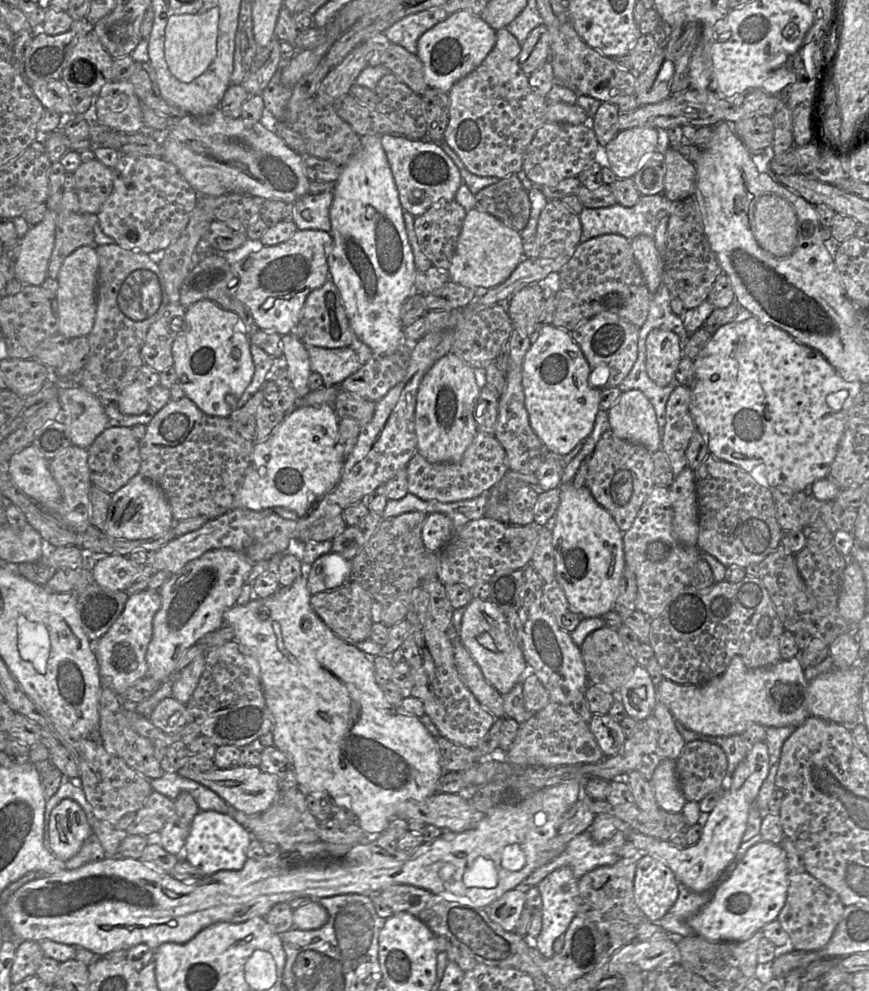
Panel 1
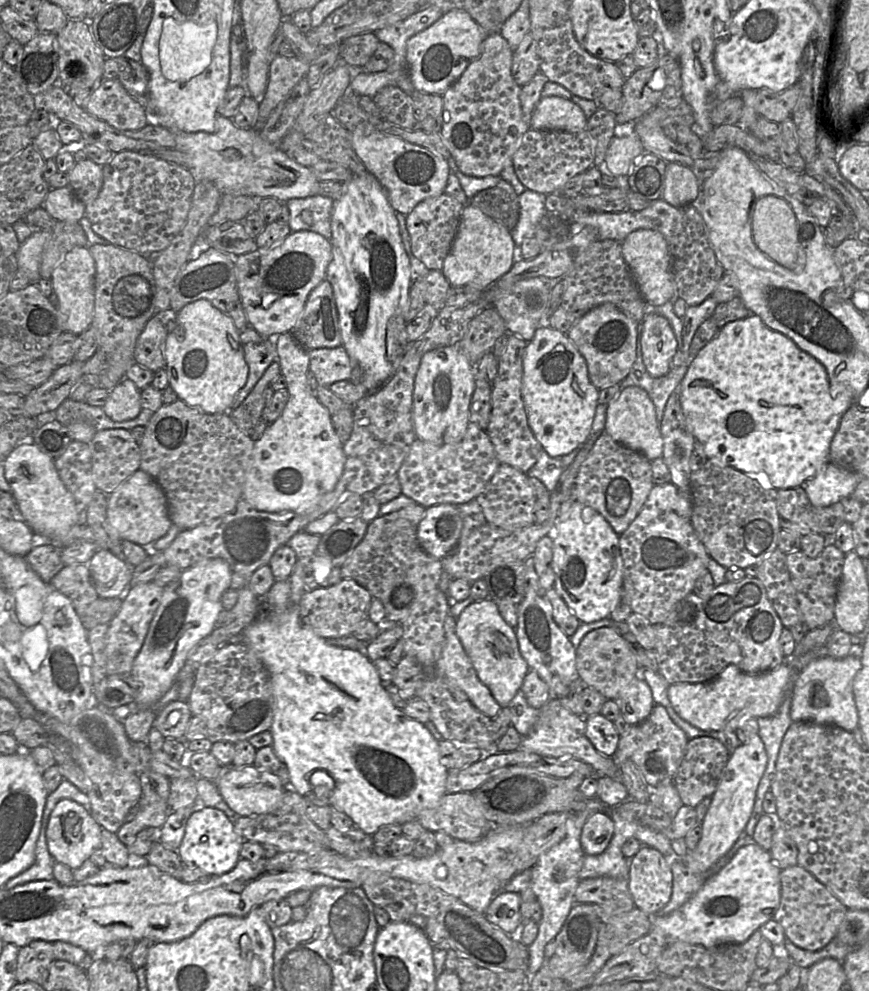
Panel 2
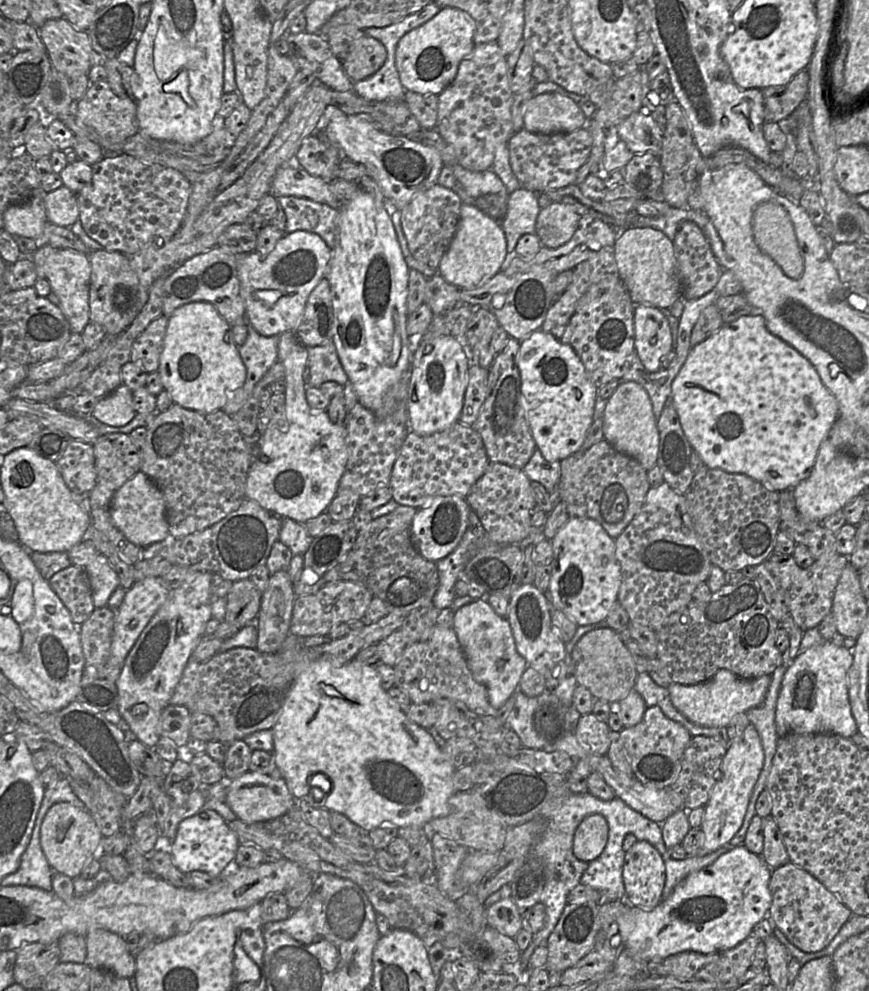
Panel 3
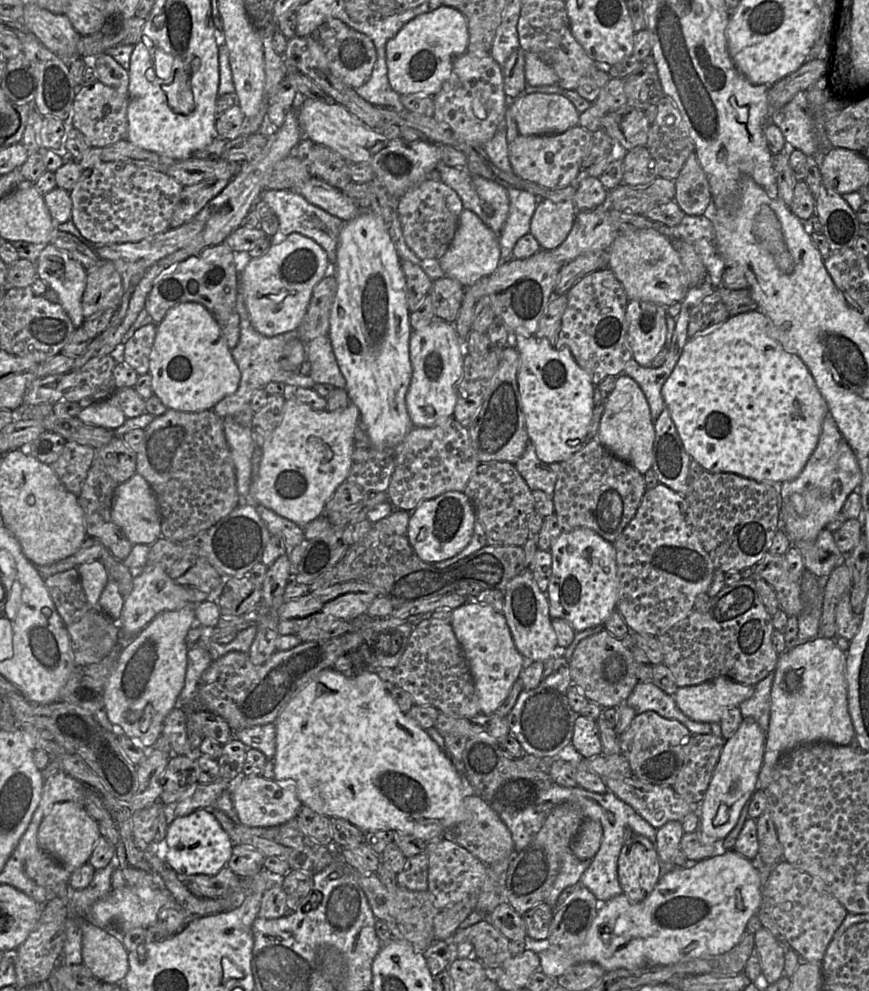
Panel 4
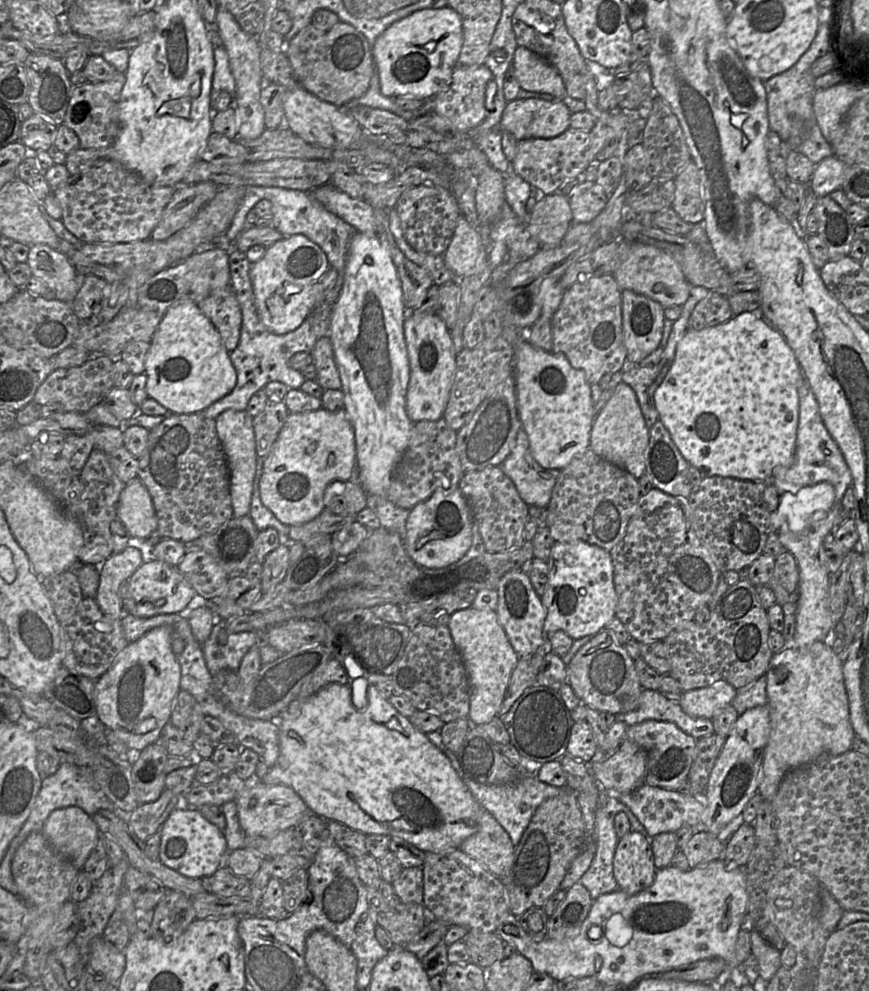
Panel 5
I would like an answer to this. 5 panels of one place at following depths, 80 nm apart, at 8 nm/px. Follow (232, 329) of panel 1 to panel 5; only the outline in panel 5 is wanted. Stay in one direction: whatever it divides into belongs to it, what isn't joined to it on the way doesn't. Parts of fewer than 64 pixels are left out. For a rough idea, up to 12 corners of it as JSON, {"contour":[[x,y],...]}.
{"contour":[[192,300],[162,316],[146,391],[172,414],[233,391],[221,335]]}

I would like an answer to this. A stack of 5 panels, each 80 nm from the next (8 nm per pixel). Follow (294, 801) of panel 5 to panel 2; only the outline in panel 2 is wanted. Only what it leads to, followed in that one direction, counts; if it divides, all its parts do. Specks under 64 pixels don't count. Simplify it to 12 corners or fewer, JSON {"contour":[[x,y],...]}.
{"contour":[[253,765],[223,767],[213,782],[243,817],[275,811],[287,790]]}

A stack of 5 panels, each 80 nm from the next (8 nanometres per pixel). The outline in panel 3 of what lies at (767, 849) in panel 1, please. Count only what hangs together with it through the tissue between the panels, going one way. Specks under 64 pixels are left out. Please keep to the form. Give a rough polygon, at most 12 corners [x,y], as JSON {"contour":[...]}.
{"contour":[[743,844],[653,910],[620,916],[650,961],[737,946],[768,915],[772,869]]}

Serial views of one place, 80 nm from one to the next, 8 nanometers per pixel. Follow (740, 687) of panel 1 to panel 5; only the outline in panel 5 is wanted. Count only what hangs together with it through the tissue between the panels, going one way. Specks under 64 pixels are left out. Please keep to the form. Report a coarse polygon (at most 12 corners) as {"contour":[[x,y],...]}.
{"contour":[[725,681],[684,691],[690,716],[712,719],[737,689]]}

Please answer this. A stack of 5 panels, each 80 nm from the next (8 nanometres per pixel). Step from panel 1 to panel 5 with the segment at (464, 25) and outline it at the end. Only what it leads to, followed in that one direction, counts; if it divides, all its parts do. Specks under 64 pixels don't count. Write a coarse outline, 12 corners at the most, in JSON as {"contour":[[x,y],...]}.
{"contour":[[451,7],[392,23],[371,47],[381,93],[433,98],[463,45]]}

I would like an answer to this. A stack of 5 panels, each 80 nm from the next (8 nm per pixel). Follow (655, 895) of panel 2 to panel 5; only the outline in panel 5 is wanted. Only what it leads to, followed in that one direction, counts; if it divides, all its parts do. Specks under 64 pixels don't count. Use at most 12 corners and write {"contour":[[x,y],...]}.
{"contour":[[631,831],[613,860],[619,889],[635,895],[653,884],[650,838]]}

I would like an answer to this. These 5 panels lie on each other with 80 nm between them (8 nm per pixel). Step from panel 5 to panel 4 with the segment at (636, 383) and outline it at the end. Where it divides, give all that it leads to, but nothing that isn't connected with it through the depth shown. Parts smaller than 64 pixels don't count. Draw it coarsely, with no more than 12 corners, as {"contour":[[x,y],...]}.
{"contour":[[672,345],[663,365],[643,367],[632,358],[624,375],[643,391],[653,422],[665,408],[662,387],[676,366]]}

